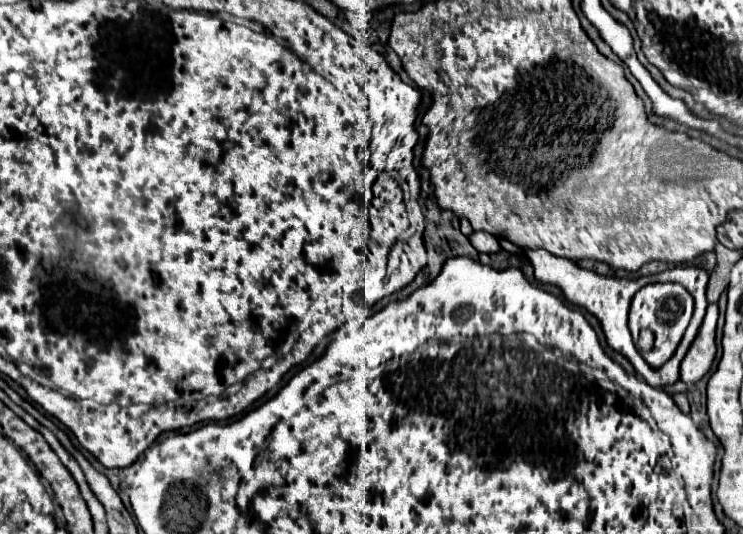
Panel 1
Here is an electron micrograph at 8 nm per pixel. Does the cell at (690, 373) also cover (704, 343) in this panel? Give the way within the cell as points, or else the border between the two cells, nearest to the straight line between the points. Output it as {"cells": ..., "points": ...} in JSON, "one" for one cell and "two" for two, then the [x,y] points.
{"cells":"one","points":[[704,360]]}

